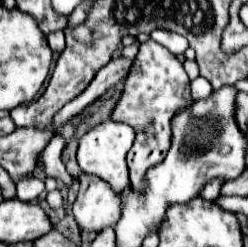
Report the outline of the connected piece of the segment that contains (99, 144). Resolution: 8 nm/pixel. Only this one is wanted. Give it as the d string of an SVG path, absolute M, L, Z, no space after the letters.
M104 121L102 125L96 125L84 137L80 137L78 153L76 153L78 165L80 165L80 169L84 173L90 173L90 175L96 175L100 179L106 179L114 187L114 191L122 191L122 189L126 189L130 185L126 155L128 155L132 143L134 143L134 129L130 125Z

